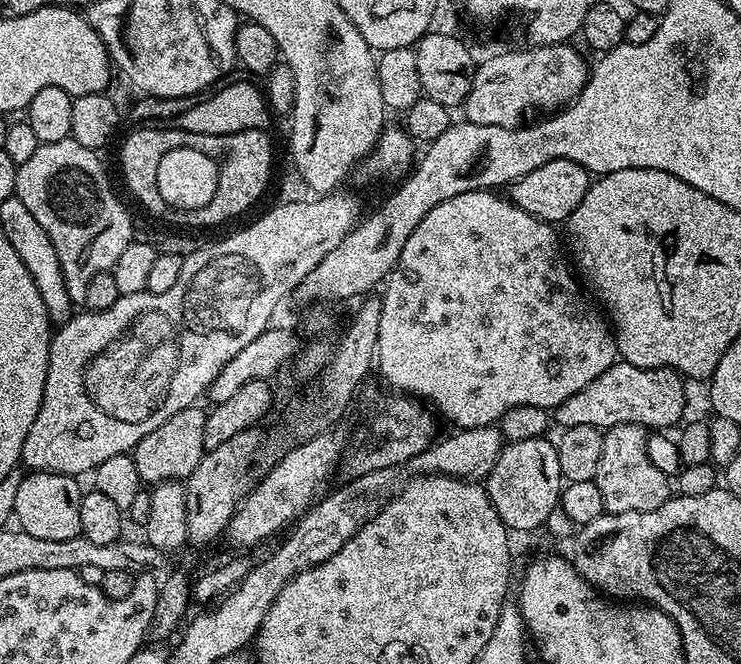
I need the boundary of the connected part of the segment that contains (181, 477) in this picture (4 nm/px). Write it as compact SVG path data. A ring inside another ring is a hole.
M193 406L186 410L178 410L158 430L150 430L142 442L138 442L132 449L134 466L138 466L138 478L141 485L155 486L167 480L187 481L190 474L194 474L194 466L202 462L205 454L204 435L206 434L206 418L208 412Z

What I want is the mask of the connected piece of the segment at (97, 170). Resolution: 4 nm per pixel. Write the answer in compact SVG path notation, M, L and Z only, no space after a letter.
M69 138L62 142L41 143L38 150L34 150L34 155L18 167L15 196L30 209L30 214L34 214L34 219L40 223L42 230L46 230L50 242L54 242L54 250L58 253L58 262L62 266L62 278L66 280L66 290L70 292L70 298L76 306L83 305L86 289L90 287L94 274L112 271L122 250L126 250L126 246L134 239L132 220L112 189L112 184L104 173L103 162L96 156L99 155L93 149Z

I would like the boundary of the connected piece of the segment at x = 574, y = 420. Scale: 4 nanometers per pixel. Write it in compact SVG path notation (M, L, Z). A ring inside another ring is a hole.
M617 362L602 374L598 374L598 378L582 386L578 394L566 398L566 402L559 404L554 409L554 420L555 423L556 420L560 423L561 429L572 426L592 426L599 430L607 430L618 424L638 424L645 430L672 430L668 428L675 429L685 419L684 384L686 384L685 377L672 368L639 368L633 364Z

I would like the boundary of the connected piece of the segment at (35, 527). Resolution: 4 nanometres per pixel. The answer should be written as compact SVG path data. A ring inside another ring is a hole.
M29 471L27 475L18 486L18 498L14 498L14 520L20 523L19 531L34 534L34 538L54 538L54 542L80 535L81 481L61 472Z

